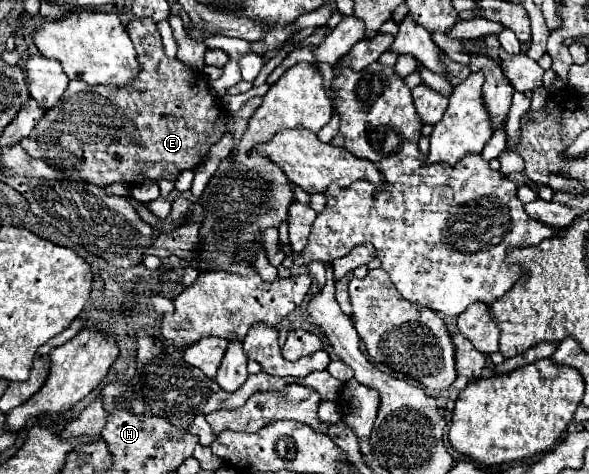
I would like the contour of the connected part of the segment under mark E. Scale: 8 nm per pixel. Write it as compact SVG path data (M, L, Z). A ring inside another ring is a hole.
M145 17L145 19L135 19L135 21L127 27L127 33L129 33L129 37L131 37L131 41L133 41L133 45L135 45L135 51L137 51L137 57L139 57L139 63L141 63L141 73L139 73L139 77L137 77L133 83L129 83L129 85L125 85L125 87L121 87L121 89L119 89L119 87L107 87L107 85L89 87L89 85L85 85L83 81L71 81L69 87L67 87L67 91L65 91L65 95L63 95L63 99L61 99L51 111L47 111L47 113L43 115L43 119L35 125L35 129L31 131L31 135L29 135L27 139L23 139L21 147L23 147L23 151L27 151L29 157L33 157L33 159L43 159L49 167L57 167L59 171L77 171L79 177L85 179L89 185L99 185L99 187L111 185L111 183L115 183L115 181L121 181L121 183L125 183L125 185L139 185L139 183L145 183L145 181L159 183L161 179L175 181L177 175L179 175L183 169L195 169L195 167L207 157L211 145L215 145L215 143L223 137L223 133L225 133L225 129L227 129L227 117L229 117L229 115L227 115L227 111L221 107L221 103L217 101L217 97L211 95L207 77L205 77L203 73L193 71L191 67L183 65L179 59L169 59L169 57L165 55L163 45L161 45L161 35L159 35L159 31L157 31L157 27L155 27L155 23L153 23L151 19L147 19L147 17Z

